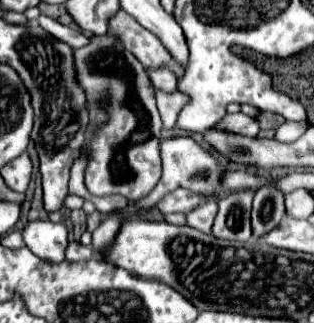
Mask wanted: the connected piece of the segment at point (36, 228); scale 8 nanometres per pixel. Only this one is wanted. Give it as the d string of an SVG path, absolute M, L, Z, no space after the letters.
M33 221L27 223L23 229L23 239L27 247L49 263L61 263L65 261L65 249L67 249L67 229L63 223L51 223L51 221Z

